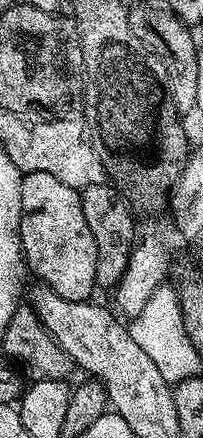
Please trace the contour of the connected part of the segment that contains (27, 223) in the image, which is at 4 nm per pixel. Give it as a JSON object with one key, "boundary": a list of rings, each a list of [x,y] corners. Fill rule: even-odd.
{"boundary":[[[34,171],[22,176],[22,219],[20,220],[20,245],[24,248],[24,259],[29,270],[37,273],[39,280],[49,285],[54,292],[62,295],[62,299],[71,301],[87,301],[97,288],[96,264],[98,263],[98,247],[94,243],[94,235],[90,235],[90,226],[86,223],[86,215],[82,215],[80,202],[81,190],[62,183],[54,175],[46,175],[46,171]]]}

